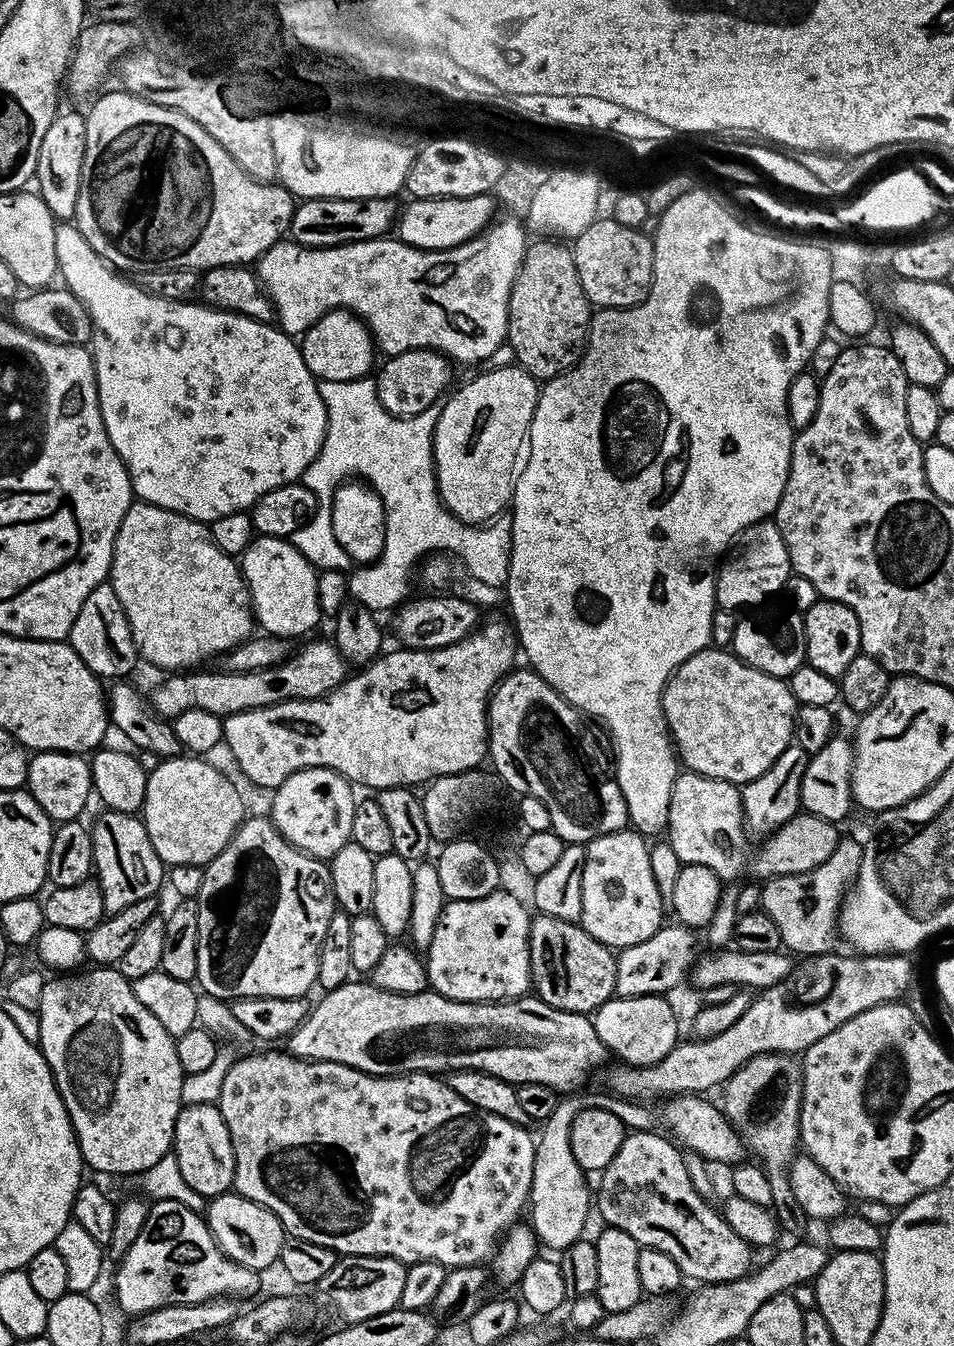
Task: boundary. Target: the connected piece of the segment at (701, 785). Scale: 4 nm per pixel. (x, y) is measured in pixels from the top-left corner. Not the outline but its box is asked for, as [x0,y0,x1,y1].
[666,771,749,882]

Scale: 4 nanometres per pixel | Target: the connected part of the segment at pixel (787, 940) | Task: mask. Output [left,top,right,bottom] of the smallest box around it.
[759,838,864,958]

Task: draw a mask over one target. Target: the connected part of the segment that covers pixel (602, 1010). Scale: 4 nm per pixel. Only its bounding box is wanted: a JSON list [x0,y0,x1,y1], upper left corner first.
[591,995,681,1066]

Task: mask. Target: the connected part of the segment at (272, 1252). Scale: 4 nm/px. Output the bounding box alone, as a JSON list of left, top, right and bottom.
[206,1190,286,1270]

